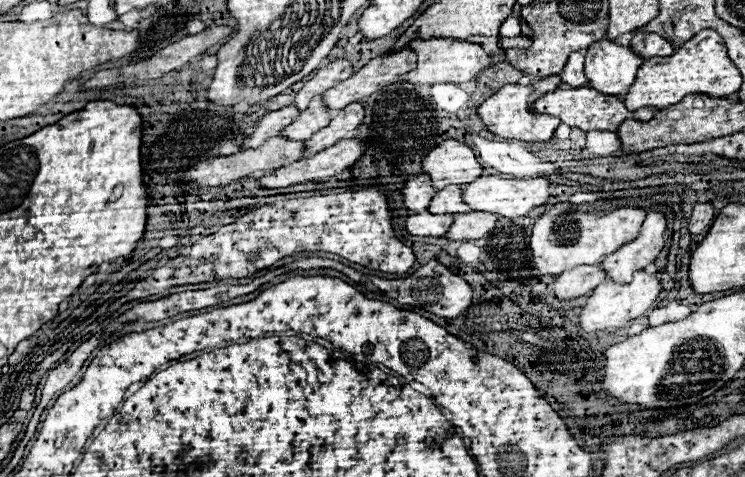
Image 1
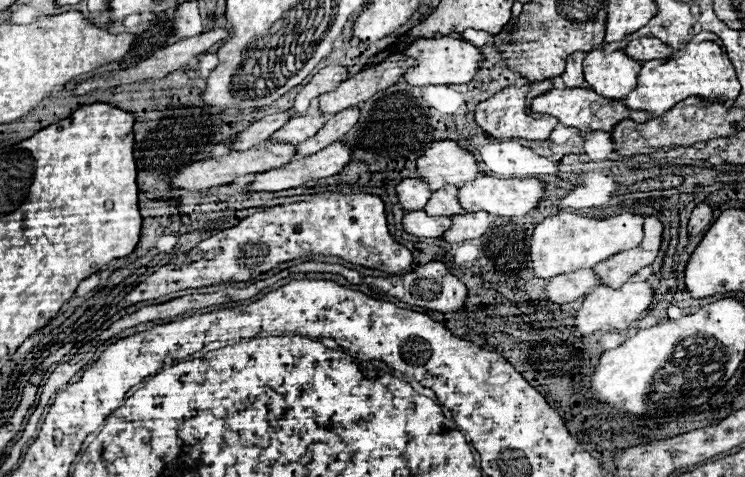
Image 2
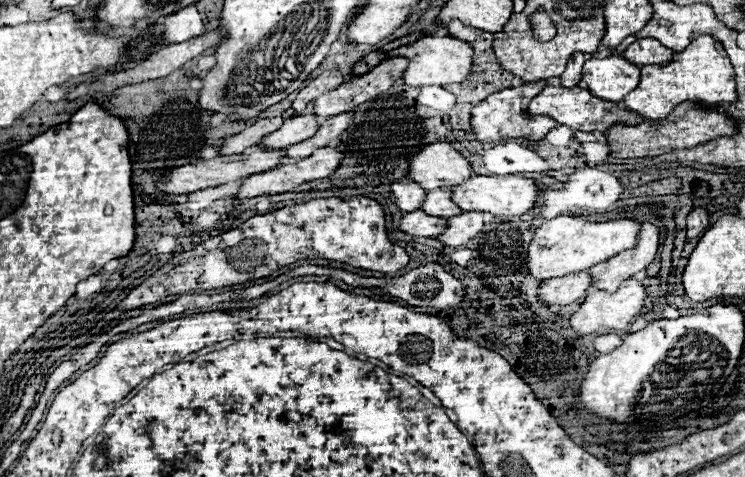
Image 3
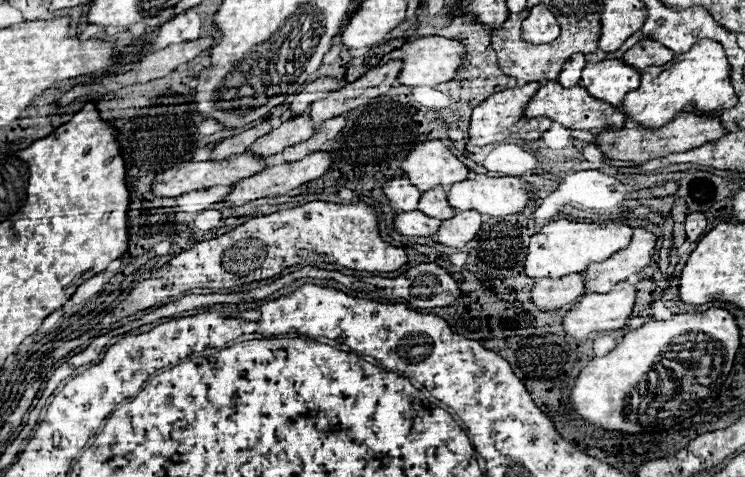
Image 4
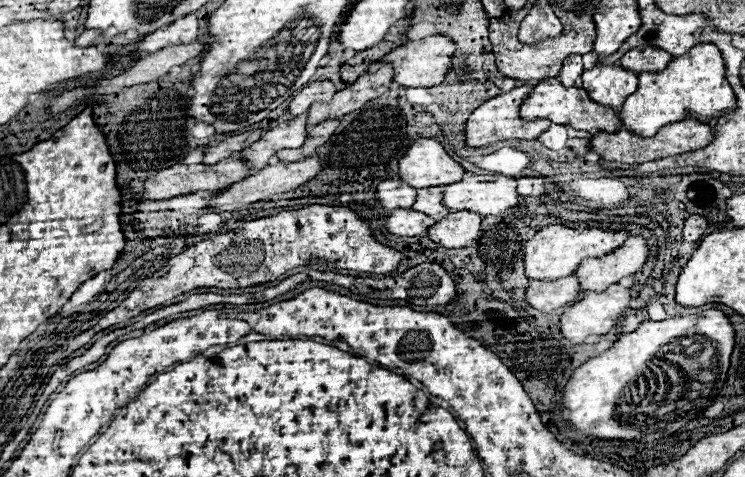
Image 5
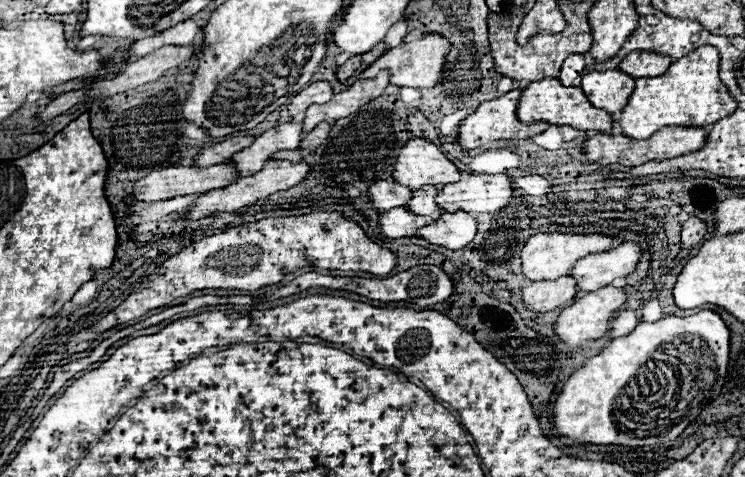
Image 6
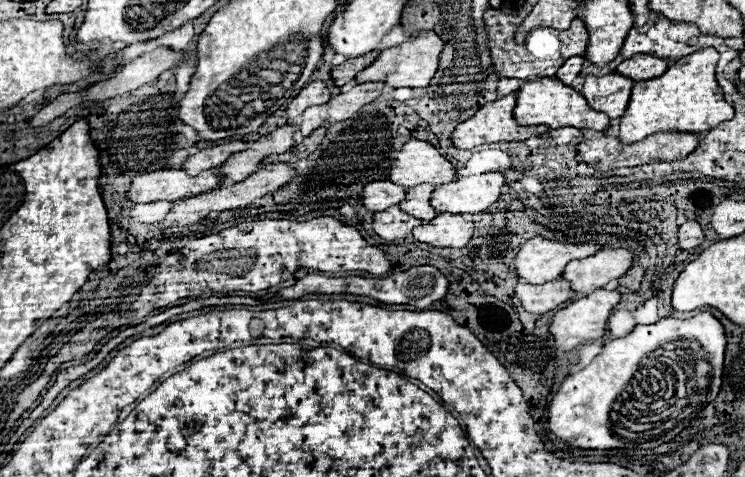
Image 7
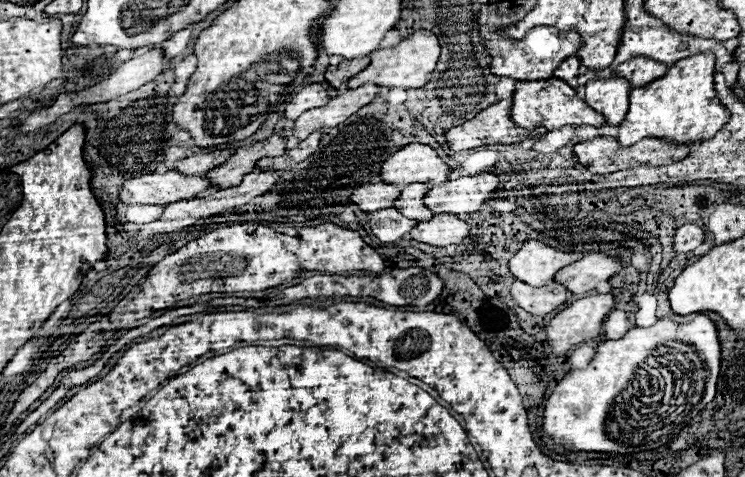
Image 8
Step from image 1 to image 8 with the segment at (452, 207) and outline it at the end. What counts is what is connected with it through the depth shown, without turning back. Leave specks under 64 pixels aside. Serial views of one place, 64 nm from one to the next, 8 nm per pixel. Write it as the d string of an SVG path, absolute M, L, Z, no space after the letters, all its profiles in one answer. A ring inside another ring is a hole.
M402 186L402 198L398 198L394 202L394 206L406 216L406 218L412 218L412 220L418 220L418 222L426 222L428 218L432 218L432 210L426 208L424 204L424 196L428 194L430 186Z

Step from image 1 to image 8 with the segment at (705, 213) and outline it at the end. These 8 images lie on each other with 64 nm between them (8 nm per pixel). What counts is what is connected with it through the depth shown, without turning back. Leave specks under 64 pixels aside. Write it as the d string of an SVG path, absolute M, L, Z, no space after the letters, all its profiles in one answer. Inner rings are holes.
M684 224L680 228L676 228L674 234L674 248L680 254L692 252L696 246L700 246L704 240L704 230L698 224Z

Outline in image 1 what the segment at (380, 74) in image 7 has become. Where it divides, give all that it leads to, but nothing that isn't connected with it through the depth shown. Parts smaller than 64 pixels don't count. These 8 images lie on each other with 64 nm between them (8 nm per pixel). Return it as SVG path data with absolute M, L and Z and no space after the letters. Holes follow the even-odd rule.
M430 38L430 40L412 40L410 46L418 54L416 70L408 72L408 82L412 84L440 84L440 82L462 84L472 80L484 68L492 66L492 58L484 52L480 44L474 42L452 40L452 38Z

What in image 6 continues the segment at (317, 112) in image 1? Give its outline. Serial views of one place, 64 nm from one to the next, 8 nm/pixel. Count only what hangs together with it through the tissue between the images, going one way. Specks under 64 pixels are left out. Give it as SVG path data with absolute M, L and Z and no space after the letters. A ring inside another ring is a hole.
M284 122L262 136L240 154L234 154L230 162L240 170L240 176L250 176L264 168L268 158L278 150L296 150L302 142L302 122Z

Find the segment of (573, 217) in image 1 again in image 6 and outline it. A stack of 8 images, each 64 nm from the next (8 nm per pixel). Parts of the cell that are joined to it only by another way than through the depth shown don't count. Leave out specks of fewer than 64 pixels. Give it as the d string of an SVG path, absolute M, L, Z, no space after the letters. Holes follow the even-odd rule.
M552 232L552 234L534 234L522 248L522 272L528 280L556 280L560 276L566 276L570 268L584 256L588 254L600 254L606 252L618 242L612 236L602 236L602 234L562 234L562 232Z

